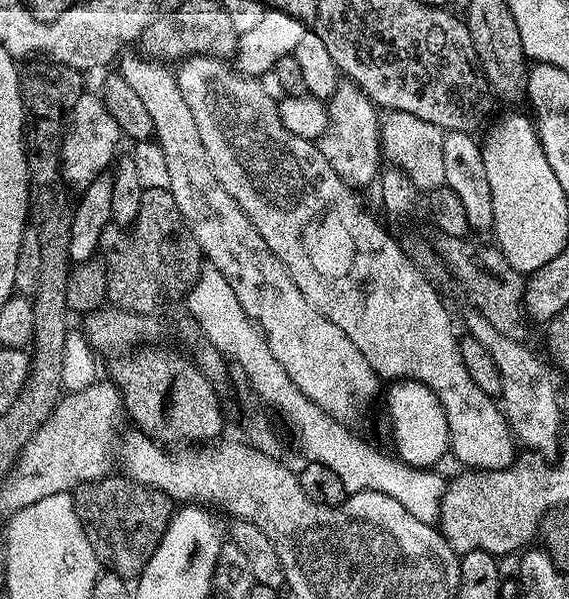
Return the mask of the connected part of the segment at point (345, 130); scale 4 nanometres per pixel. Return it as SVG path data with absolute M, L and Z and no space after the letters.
M341 82L333 91L333 95L329 97L327 107L329 124L319 139L323 158L327 158L327 162L331 162L333 169L350 186L369 184L372 180L374 183L383 168L383 153L380 149L381 126L377 105L372 100L367 99L356 84Z

